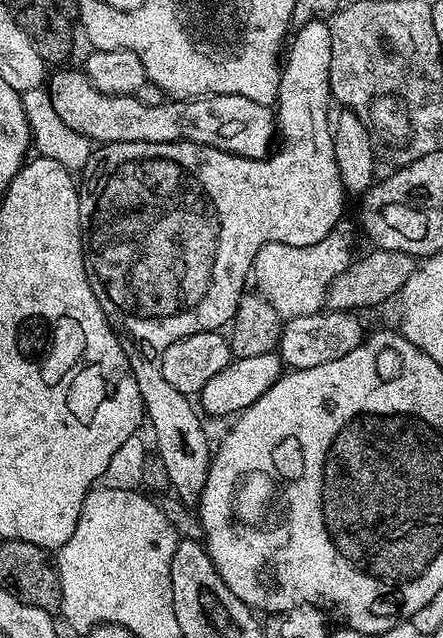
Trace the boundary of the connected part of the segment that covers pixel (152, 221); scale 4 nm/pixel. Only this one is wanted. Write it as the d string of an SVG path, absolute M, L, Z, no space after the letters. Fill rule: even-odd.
M315 18L303 23L300 30L291 35L290 45L286 50L286 61L280 72L280 97L275 107L276 124L278 127L278 149L269 153L266 158L243 158L218 148L210 148L193 142L109 142L93 149L88 163L84 165L78 178L80 203L78 216L80 217L80 235L84 249L84 267L86 276L90 280L90 288L94 288L94 296L98 296L98 304L111 324L112 330L120 338L122 348L128 357L134 380L138 384L138 392L144 401L147 425L152 425L152 434L156 437L155 453L160 455L162 464L166 464L166 472L170 475L171 493L177 494L184 502L199 503L200 493L206 484L208 469L212 463L213 447L208 447L208 434L200 423L202 414L194 405L193 399L178 392L178 388L170 388L166 384L166 376L162 376L160 357L174 344L174 340L182 340L186 336L194 336L198 332L207 330L219 331L227 327L236 314L241 294L245 293L244 281L249 281L253 273L258 252L267 242L281 240L302 240L303 245L318 244L322 239L329 237L332 230L340 222L344 214L344 197L346 191L340 179L340 169L334 156L334 122L328 118L328 102L330 103L330 25L327 21Z

